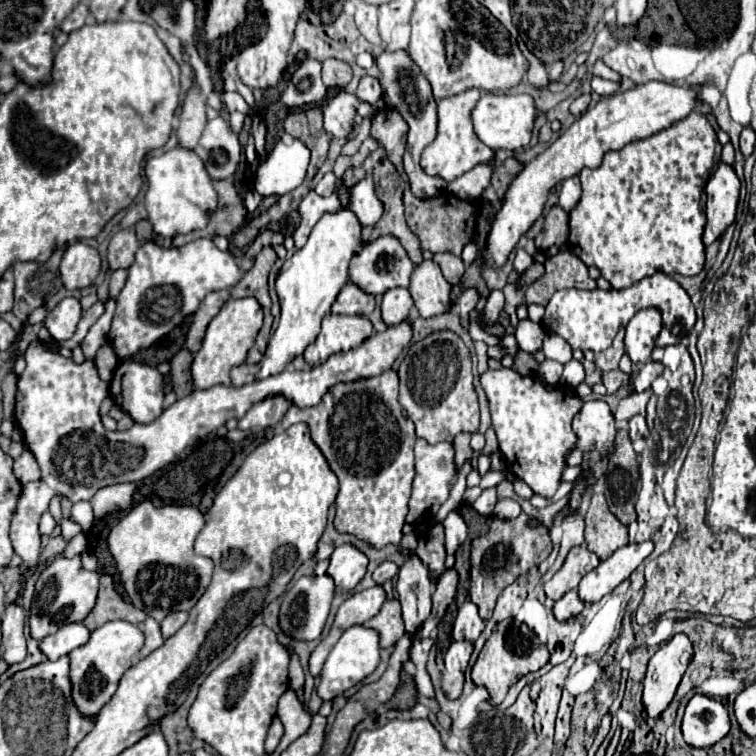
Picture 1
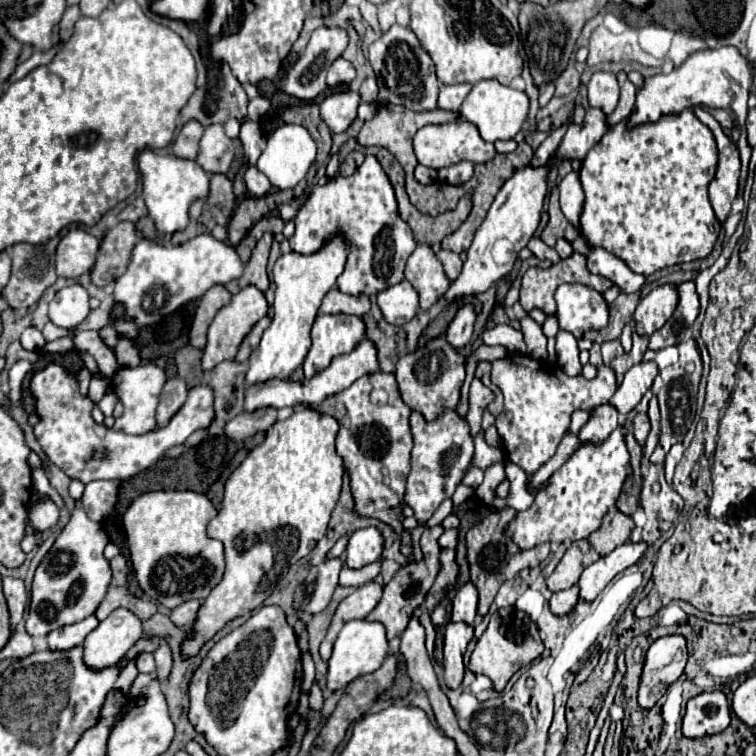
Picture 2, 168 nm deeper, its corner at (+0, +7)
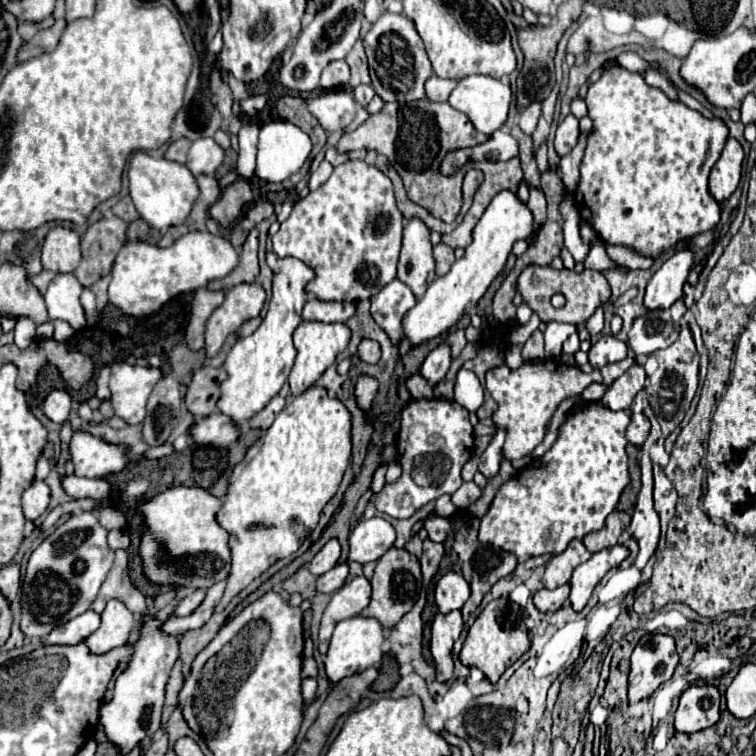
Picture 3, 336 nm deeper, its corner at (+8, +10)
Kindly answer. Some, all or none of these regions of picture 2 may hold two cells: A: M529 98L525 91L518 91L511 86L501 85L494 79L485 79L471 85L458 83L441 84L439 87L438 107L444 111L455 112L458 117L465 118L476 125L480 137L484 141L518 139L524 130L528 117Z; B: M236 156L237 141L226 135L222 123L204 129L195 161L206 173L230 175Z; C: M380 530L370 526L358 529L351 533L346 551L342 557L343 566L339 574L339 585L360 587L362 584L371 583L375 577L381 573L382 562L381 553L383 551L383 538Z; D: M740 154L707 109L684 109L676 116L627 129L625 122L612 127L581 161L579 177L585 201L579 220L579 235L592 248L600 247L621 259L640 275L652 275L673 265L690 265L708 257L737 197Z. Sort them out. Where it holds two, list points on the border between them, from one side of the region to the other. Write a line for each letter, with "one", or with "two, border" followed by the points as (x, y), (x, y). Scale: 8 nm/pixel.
A: two, border (472, 85), (460, 104), (458, 114)
B: one
C: two, border (381, 560), (369, 562), (360, 568), (349, 568), (344, 565)
D: two, border (692, 108), (715, 139), (717, 163), (708, 186), (708, 199), (714, 216), (721, 223)

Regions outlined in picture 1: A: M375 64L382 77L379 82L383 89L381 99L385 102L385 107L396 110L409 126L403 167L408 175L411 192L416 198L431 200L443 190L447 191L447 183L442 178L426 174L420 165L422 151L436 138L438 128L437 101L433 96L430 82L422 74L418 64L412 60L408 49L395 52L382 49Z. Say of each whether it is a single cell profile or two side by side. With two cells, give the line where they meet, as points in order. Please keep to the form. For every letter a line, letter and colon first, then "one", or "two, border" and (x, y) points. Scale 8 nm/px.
A: one

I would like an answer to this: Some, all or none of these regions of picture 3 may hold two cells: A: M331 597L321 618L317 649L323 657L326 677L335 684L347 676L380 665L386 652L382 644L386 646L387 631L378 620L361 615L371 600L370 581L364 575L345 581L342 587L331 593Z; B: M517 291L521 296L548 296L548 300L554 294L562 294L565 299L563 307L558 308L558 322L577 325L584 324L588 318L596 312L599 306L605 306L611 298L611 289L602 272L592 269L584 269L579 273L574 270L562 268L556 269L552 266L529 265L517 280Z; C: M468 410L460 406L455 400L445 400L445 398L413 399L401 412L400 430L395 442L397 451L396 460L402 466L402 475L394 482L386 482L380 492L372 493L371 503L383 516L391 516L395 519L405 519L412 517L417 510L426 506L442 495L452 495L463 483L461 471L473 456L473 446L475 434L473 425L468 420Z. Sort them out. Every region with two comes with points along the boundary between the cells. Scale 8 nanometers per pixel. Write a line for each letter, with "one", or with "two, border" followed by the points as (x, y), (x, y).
A: two, border (360, 615), (346, 617), (334, 627), (323, 657)
B: one
C: one

